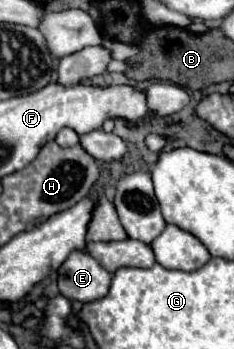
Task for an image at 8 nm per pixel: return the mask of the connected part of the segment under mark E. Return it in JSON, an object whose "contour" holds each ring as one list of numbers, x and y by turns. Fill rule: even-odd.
{"contour":[[86,248,72,250,58,270,58,290,68,300,92,302,104,298,110,288,112,274,88,254]]}

